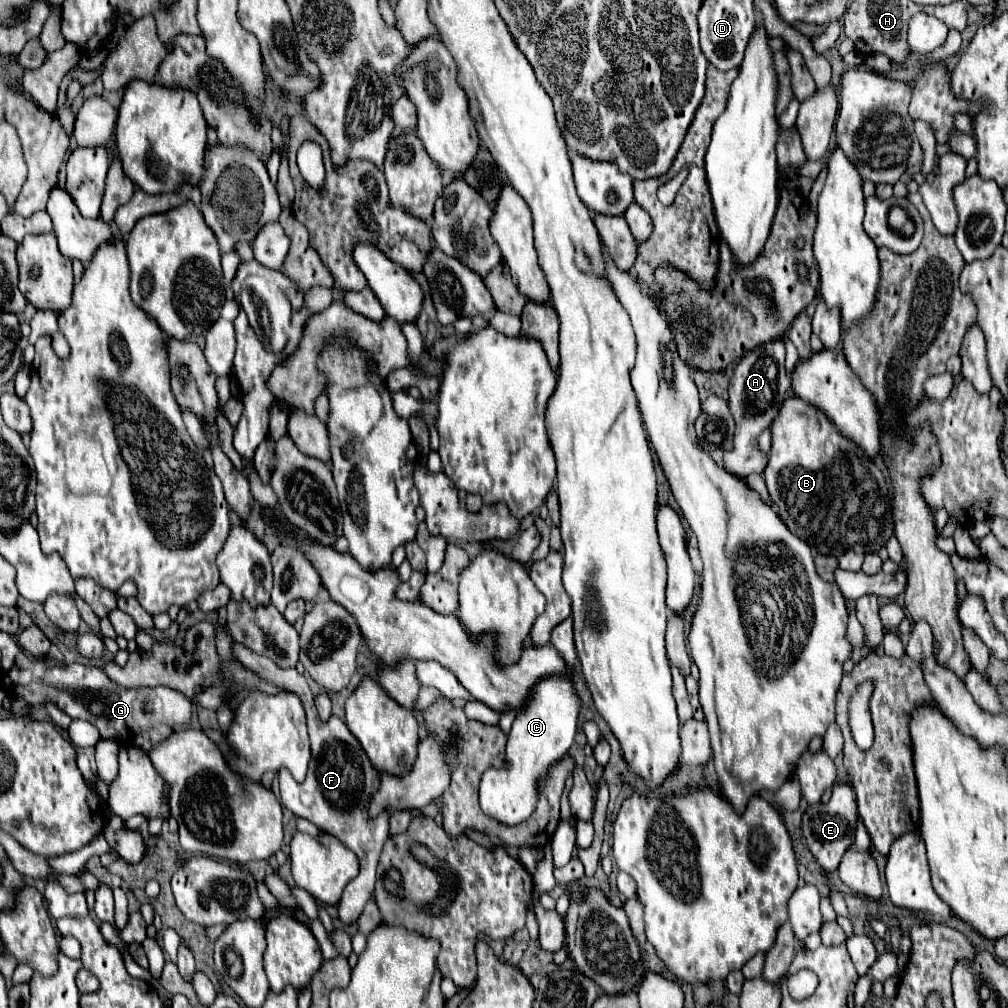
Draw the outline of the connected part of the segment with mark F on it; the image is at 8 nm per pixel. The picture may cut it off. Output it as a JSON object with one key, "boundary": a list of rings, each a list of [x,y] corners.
{"boundary":[[[262,657],[262,665],[256,665],[256,669],[250,667],[250,671],[258,673],[262,679],[270,681],[272,685],[280,685],[284,691],[294,691],[304,703],[306,719],[308,719],[308,735],[312,743],[312,759],[308,767],[308,775],[304,783],[296,783],[288,769],[280,769],[278,771],[280,797],[282,797],[282,805],[288,807],[294,815],[312,821],[318,829],[334,835],[358,855],[360,875],[354,881],[350,881],[350,885],[346,885],[342,893],[342,901],[338,903],[340,921],[352,923],[360,917],[366,903],[372,899],[380,853],[390,837],[390,813],[382,811],[378,817],[370,817],[368,813],[372,795],[380,787],[380,771],[370,763],[368,755],[362,751],[360,743],[356,741],[356,737],[350,733],[348,725],[342,719],[332,715],[328,721],[322,721],[318,717],[314,705],[314,693],[310,691],[304,675],[300,675],[296,669],[282,669],[266,657]]]}

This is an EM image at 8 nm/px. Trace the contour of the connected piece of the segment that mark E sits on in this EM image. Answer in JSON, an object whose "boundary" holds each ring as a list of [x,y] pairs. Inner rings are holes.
{"boundary":[[[836,785],[834,793],[828,803],[816,803],[808,805],[802,815],[802,835],[806,839],[808,849],[812,851],[814,859],[820,863],[824,871],[836,871],[844,851],[854,843],[854,829],[856,829],[858,809],[856,809],[856,797],[850,785]]]}

